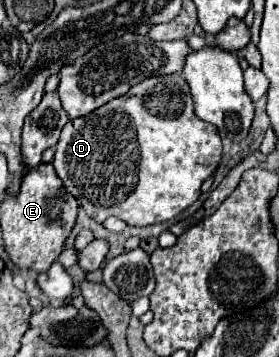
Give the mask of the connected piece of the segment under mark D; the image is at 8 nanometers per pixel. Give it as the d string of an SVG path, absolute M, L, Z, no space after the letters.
M169 74L169 76L151 76L145 78L143 82L139 82L137 86L133 86L129 90L129 94L121 96L121 98L113 98L113 102L107 102L105 106L101 106L101 110L93 110L93 114L87 114L85 118L77 118L77 120L69 120L67 126L61 130L57 148L55 148L55 158L53 158L53 166L57 170L57 176L63 180L65 188L79 200L79 206L85 208L85 212L97 220L97 222L105 222L109 216L117 216L121 220L125 220L129 226L149 226L155 222L165 222L175 218L179 212L183 212L185 208L189 208L201 194L201 184L217 170L219 162L221 162L221 154L223 154L223 146L221 146L221 138L217 134L217 128L213 124L203 122L201 118L197 118L193 114L193 100L189 94L189 86L185 82L185 78L181 74Z

